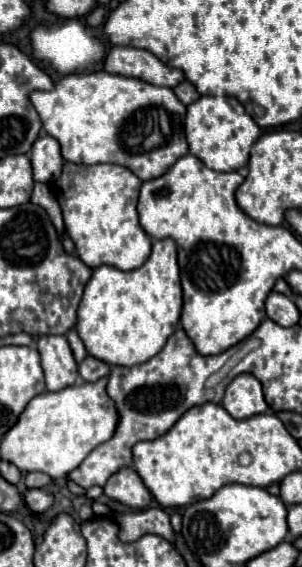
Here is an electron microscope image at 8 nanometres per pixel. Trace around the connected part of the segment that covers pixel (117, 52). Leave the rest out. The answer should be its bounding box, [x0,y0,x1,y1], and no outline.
[105,47,183,87]

